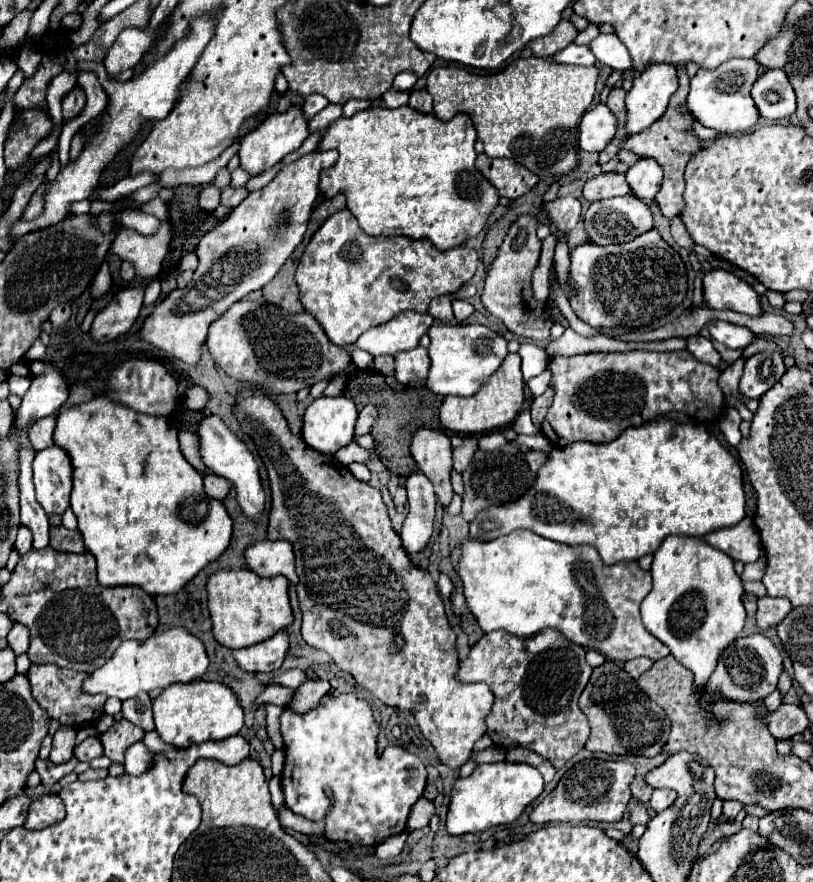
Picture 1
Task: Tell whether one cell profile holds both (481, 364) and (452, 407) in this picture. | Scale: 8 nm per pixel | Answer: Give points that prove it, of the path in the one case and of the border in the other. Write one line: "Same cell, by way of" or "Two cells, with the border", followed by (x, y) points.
Two cells, with the border (444, 396), (454, 395), (457, 397), (472, 397), (476, 391)

